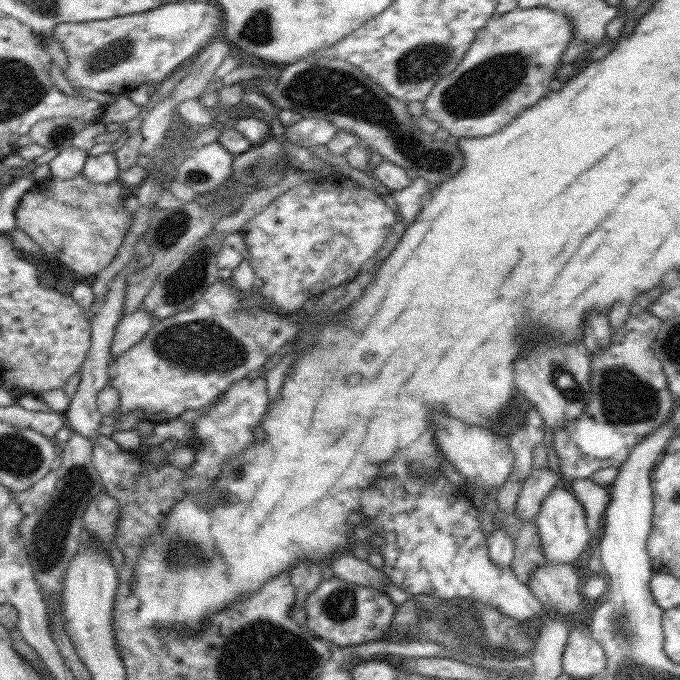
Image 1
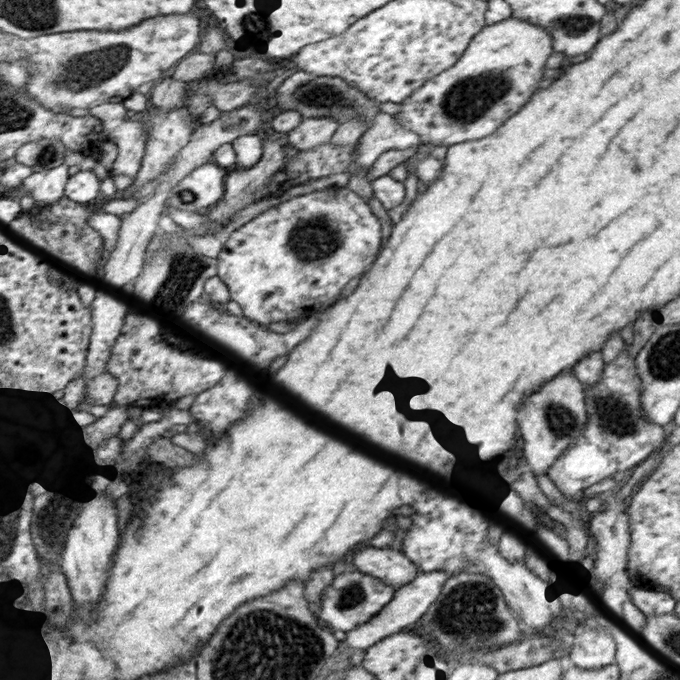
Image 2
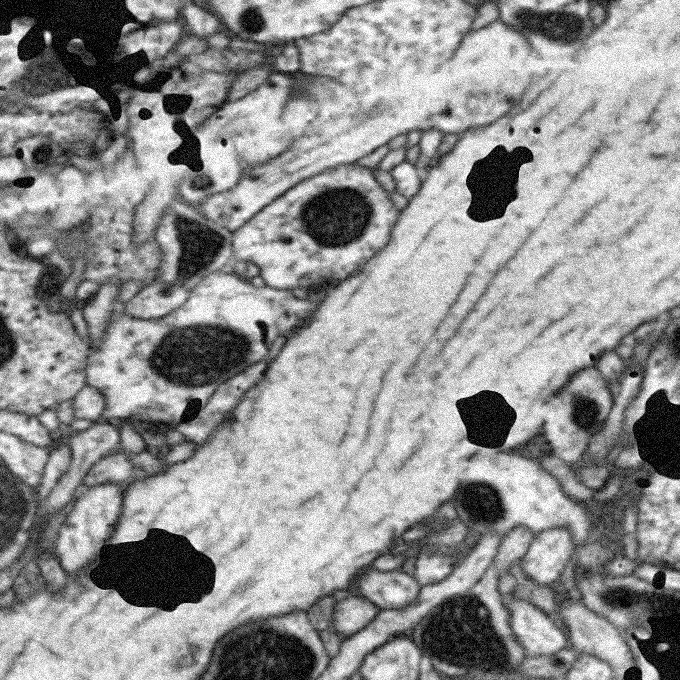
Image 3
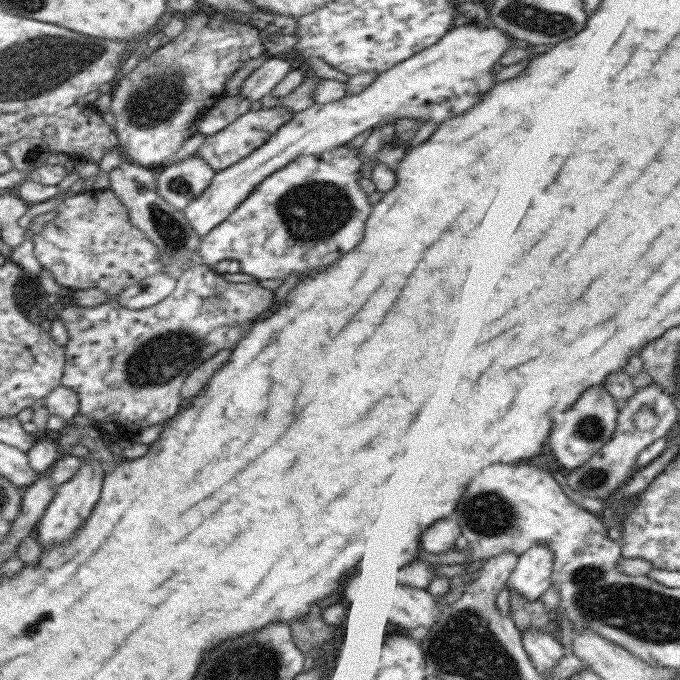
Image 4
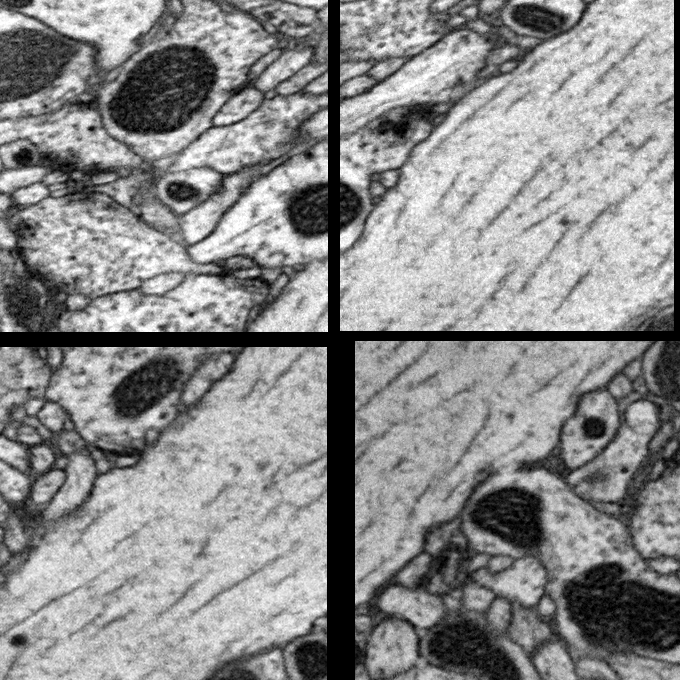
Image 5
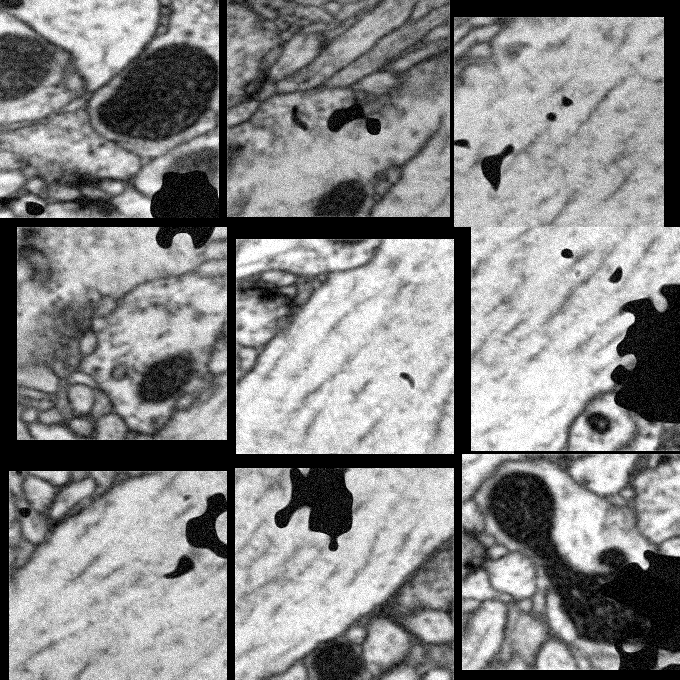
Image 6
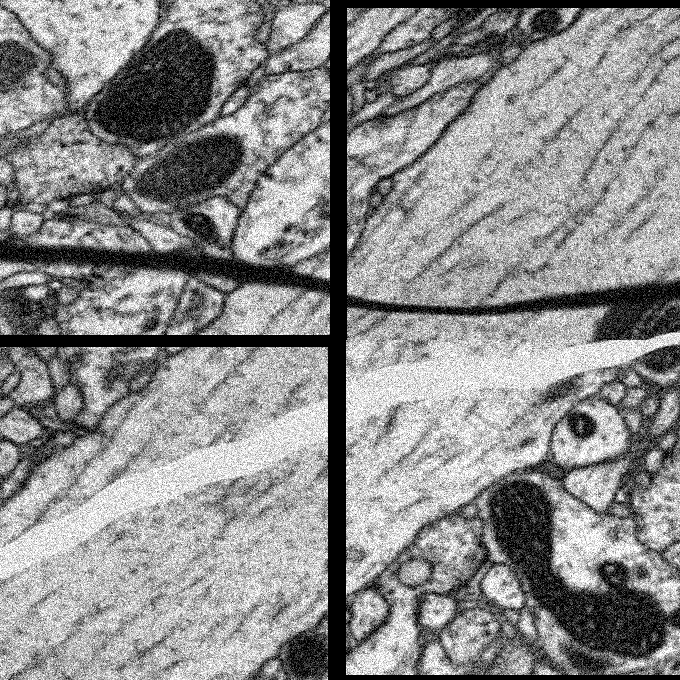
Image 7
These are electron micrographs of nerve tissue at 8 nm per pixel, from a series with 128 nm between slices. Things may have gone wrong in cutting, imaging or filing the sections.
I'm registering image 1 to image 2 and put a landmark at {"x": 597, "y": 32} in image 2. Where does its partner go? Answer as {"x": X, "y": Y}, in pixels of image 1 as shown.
{"x": 600, "y": 28}

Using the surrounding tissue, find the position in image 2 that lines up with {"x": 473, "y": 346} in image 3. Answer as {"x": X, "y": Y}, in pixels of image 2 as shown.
{"x": 453, "y": 367}

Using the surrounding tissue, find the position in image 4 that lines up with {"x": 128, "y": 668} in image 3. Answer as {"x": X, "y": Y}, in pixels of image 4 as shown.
{"x": 113, "y": 667}

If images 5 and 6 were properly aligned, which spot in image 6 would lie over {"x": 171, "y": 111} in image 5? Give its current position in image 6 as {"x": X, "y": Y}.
{"x": 170, "y": 115}

